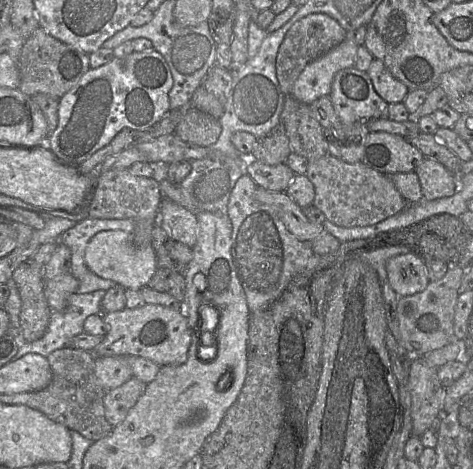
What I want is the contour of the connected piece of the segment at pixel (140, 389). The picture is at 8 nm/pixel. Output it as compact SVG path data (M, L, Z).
M132 377L122 385L106 391L103 398L106 420L113 427L120 424L146 389L146 383Z

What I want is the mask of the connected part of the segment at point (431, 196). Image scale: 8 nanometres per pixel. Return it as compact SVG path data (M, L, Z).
M424 157L415 172L424 200L433 201L450 197L456 192L454 174L435 159Z

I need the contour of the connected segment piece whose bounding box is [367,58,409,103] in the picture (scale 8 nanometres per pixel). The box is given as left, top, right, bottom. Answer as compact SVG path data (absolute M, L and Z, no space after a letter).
M374 58L368 71L375 91L387 103L403 102L408 94L408 88L394 78L386 66Z

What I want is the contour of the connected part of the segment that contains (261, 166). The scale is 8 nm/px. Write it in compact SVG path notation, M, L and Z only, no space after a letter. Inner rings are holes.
M255 159L247 161L245 173L248 174L258 186L275 192L286 192L295 176L295 173L286 163L268 165Z

